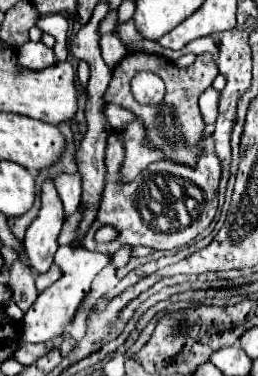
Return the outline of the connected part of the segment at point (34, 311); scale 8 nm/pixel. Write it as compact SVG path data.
M58 247L54 263L62 269L62 279L58 279L58 283L50 285L46 291L42 291L38 295L38 299L34 301L34 305L26 311L24 321L22 321L22 341L28 343L40 343L40 341L50 341L60 337L68 325L72 325L78 307L86 295L86 291L90 289L92 279L108 265L110 257L102 255L102 253L92 253L84 247Z

